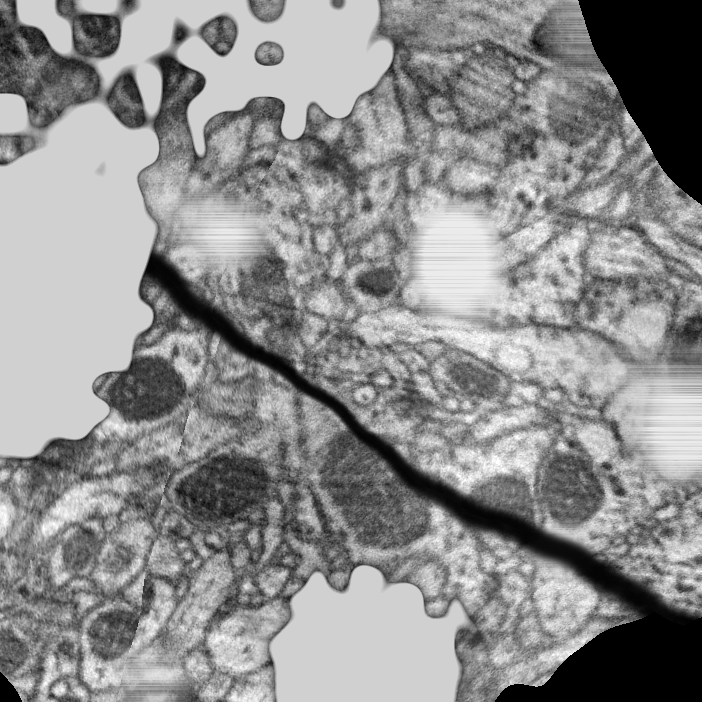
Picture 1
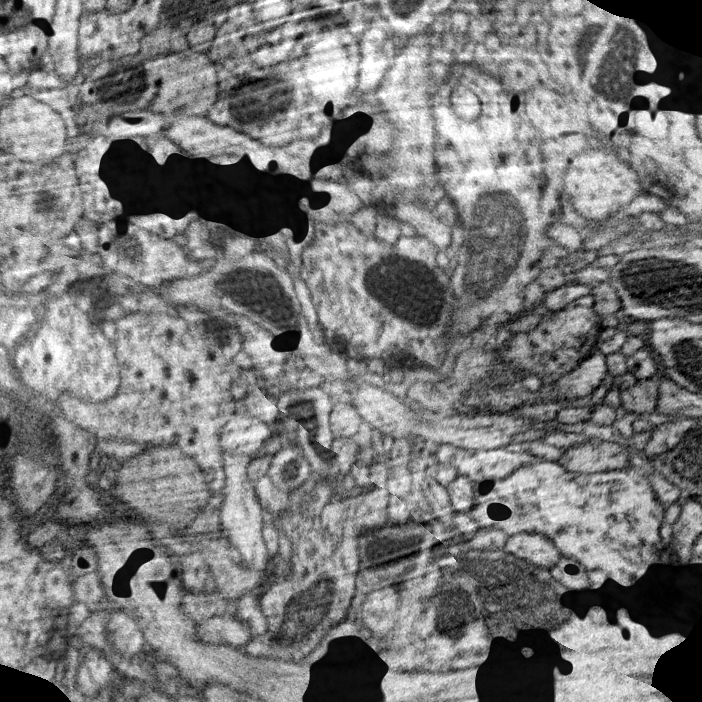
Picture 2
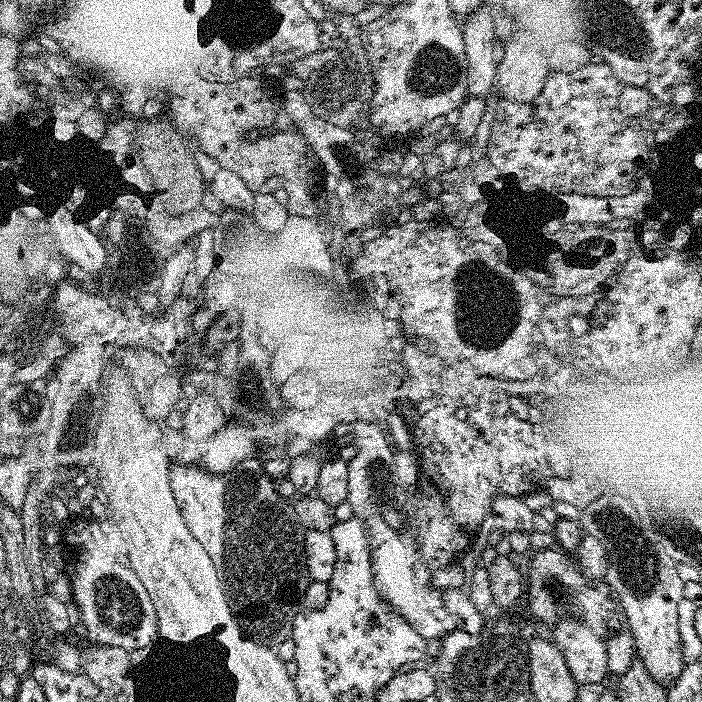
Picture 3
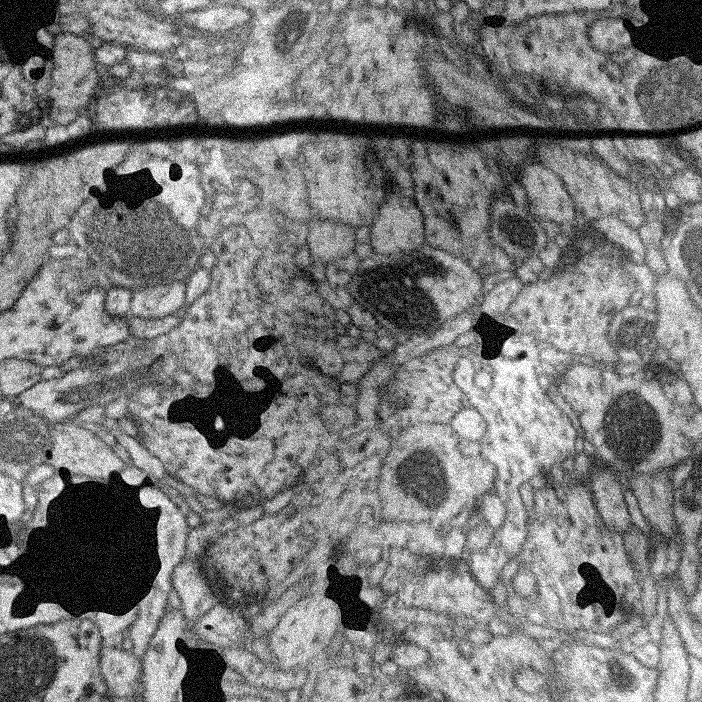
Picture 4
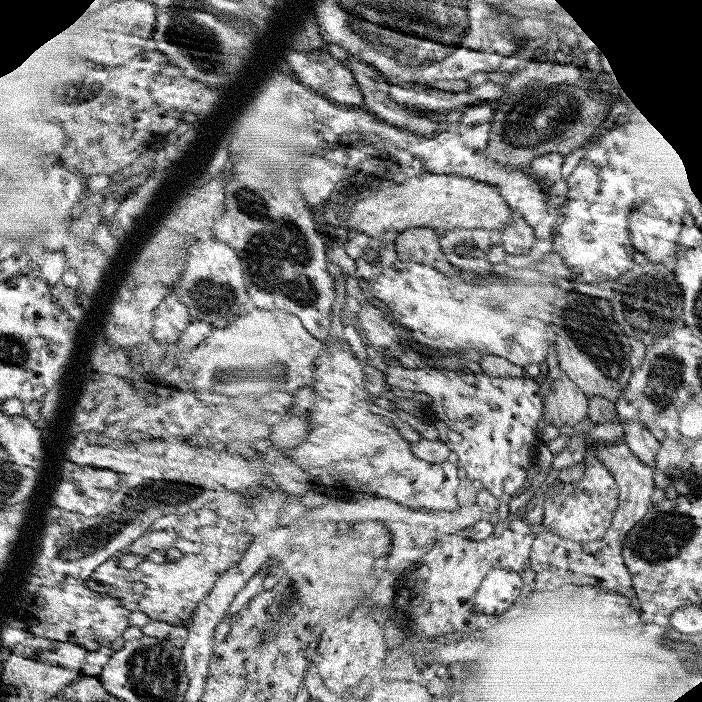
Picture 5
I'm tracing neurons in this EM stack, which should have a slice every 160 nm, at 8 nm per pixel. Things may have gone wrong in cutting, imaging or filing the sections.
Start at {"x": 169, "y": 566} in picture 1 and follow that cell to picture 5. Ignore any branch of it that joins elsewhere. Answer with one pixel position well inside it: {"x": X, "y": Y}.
{"x": 38, "y": 669}

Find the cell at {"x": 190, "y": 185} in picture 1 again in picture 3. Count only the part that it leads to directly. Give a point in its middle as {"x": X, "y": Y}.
{"x": 76, "y": 242}

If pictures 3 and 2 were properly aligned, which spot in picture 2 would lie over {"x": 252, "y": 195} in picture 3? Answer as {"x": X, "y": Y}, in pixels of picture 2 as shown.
{"x": 245, "y": 420}

